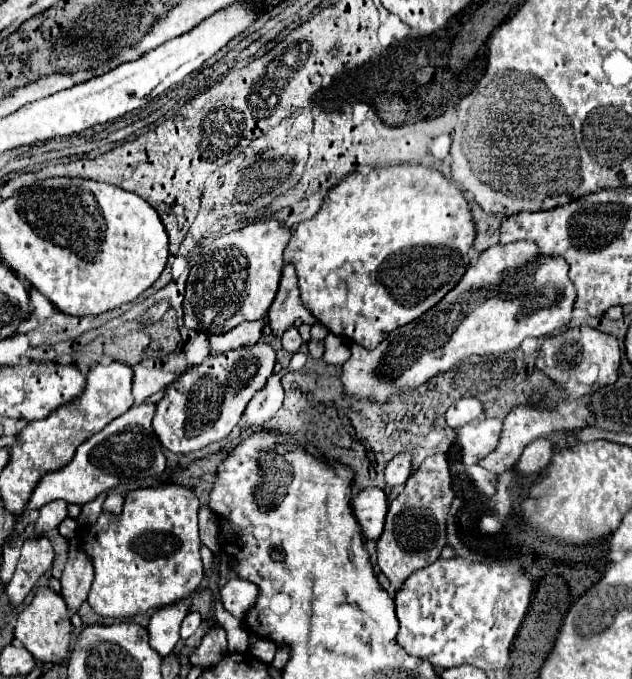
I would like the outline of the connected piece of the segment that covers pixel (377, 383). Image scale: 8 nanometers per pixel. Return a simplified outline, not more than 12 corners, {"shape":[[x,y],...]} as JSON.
{"shape":[[495,244],[427,314],[351,346],[355,400],[571,320],[567,262]]}

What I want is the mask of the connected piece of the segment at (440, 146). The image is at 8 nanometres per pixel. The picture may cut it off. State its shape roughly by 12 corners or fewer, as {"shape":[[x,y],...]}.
{"shape":[[447,134],[431,140],[429,150],[437,160],[449,154]]}

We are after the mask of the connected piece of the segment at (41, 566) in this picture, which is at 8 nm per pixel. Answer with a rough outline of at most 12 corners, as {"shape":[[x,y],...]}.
{"shape":[[45,536],[25,540],[17,570],[5,586],[17,608],[51,568],[53,546]]}

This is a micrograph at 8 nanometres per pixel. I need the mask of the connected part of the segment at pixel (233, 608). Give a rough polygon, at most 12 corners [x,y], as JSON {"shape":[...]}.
{"shape":[[231,576],[221,588],[225,610],[243,620],[259,586]]}

